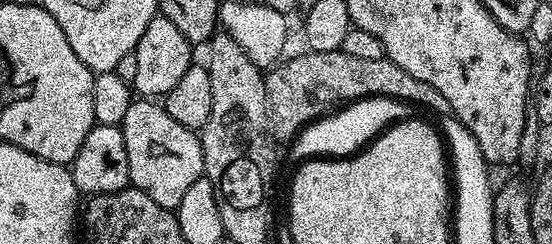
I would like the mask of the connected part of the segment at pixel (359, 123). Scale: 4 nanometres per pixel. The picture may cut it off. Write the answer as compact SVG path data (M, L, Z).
M368 97L348 103L317 121L304 127L302 133L292 141L291 154L297 162L313 157L350 157L373 142L379 134L399 121L412 115L412 107L398 98Z

